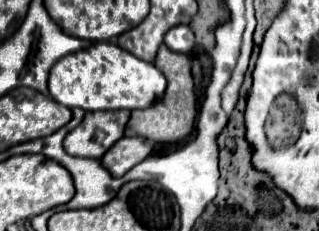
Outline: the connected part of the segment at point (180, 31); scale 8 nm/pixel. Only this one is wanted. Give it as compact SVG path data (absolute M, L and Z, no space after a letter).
M186 24L174 26L172 30L168 30L164 44L174 52L190 52L194 48L194 32Z

